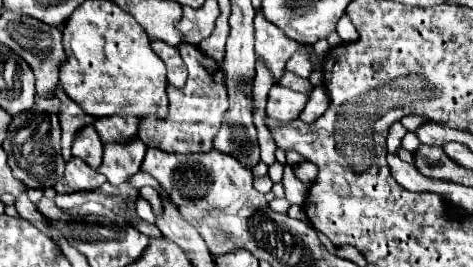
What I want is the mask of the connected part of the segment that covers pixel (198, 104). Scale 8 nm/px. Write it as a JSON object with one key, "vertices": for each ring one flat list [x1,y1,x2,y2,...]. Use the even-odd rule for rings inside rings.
{"vertices":[[179,44,177,50,189,70,187,84,183,88,167,86,167,118,141,118,139,138,147,146,155,146,165,152,209,152,213,150,213,138,219,132,223,114,227,112,227,86,223,78,223,68,215,60,199,52,197,46]]}

